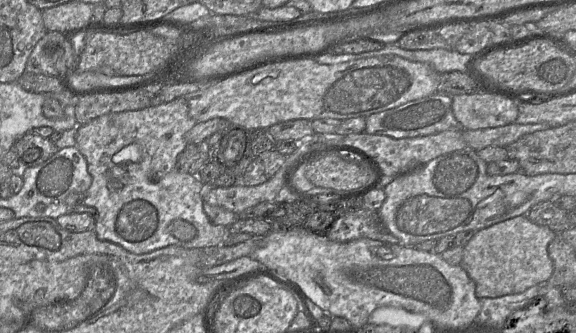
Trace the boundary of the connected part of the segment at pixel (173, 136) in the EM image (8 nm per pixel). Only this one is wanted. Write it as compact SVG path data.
M184 97L156 106L143 109L109 113L99 116L86 124L77 126L76 147L87 160L88 172L92 176L92 184L85 193L83 205L94 207L97 210L93 231L100 240L115 243L125 250L134 254L150 253L167 246L179 246L185 248L209 248L219 247L224 244L229 235L229 228L223 225L213 224L203 210L204 200L202 197L203 183L197 175L190 175L177 168L178 156L187 146L187 134L196 122L190 117L189 107Z

